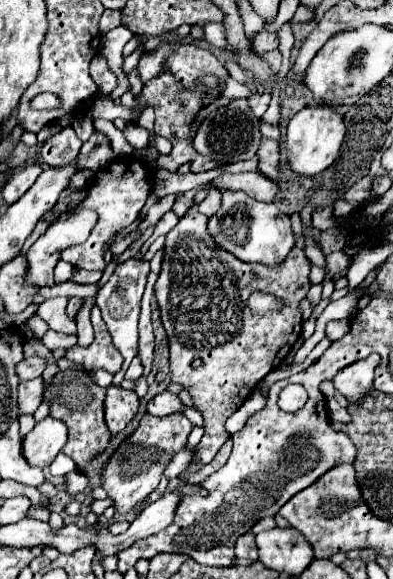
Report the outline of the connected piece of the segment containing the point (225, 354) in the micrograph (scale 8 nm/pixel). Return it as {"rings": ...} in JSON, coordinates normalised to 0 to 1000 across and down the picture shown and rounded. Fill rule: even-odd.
{"rings":[[[486,358],[425,402],[420,447],[394,489],[394,516],[430,582],[435,658],[486,679],[491,699],[511,710],[522,727],[522,751],[501,782],[517,803],[532,800],[583,758],[573,744],[578,720],[623,696],[679,644],[720,627],[740,596],[766,582],[771,551],[761,520],[791,499],[786,465],[791,454],[761,427],[746,427],[730,451],[700,461],[608,451],[537,416],[527,375],[511,371],[501,358]],[[644,499],[710,509],[730,527],[705,541],[649,544],[628,530],[628,513]],[[496,620],[511,620],[506,634],[491,634]]]}

